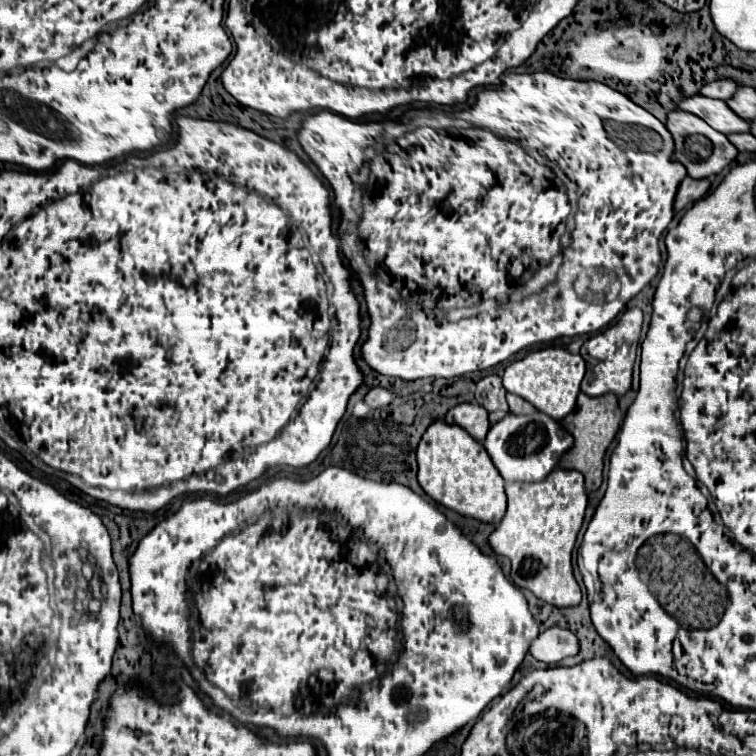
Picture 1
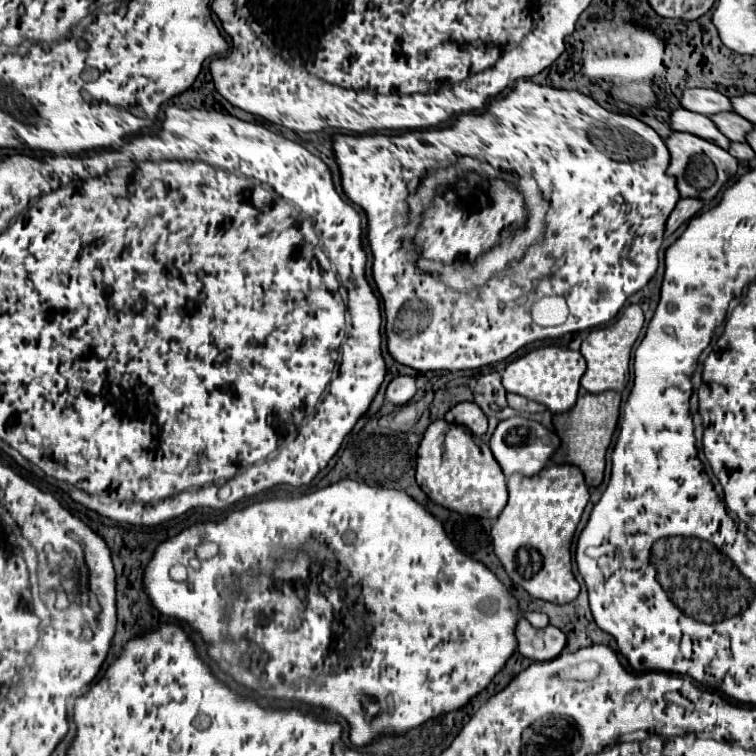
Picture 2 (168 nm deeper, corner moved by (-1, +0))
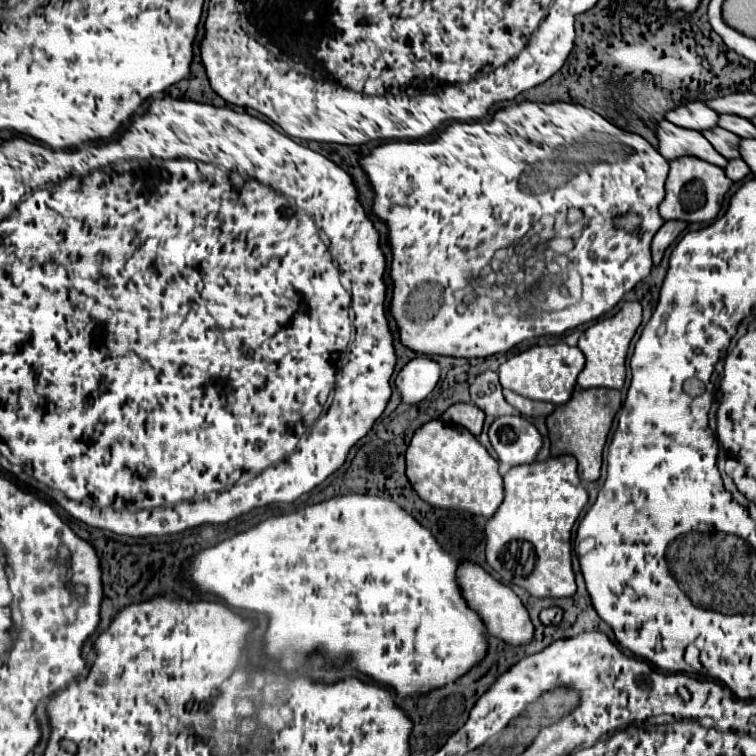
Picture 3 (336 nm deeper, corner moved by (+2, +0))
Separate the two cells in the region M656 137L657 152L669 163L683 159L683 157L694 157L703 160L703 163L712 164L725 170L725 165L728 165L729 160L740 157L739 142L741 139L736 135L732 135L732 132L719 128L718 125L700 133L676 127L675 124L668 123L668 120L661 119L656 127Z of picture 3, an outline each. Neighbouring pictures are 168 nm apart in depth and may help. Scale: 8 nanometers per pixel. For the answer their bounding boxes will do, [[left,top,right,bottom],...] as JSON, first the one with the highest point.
[[656,119,728,170],[702,125,741,161]]

